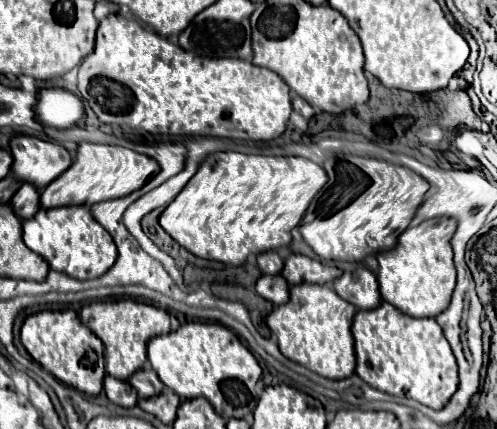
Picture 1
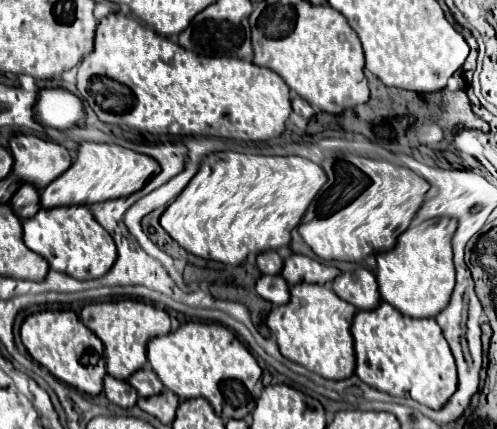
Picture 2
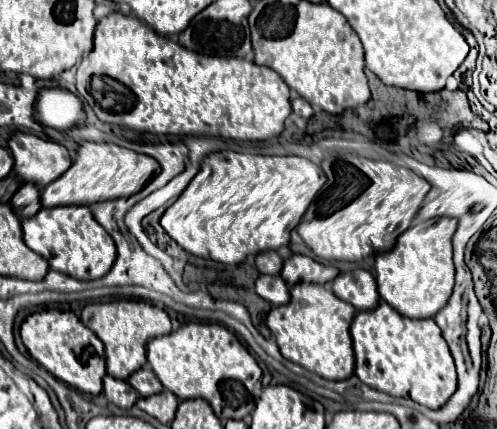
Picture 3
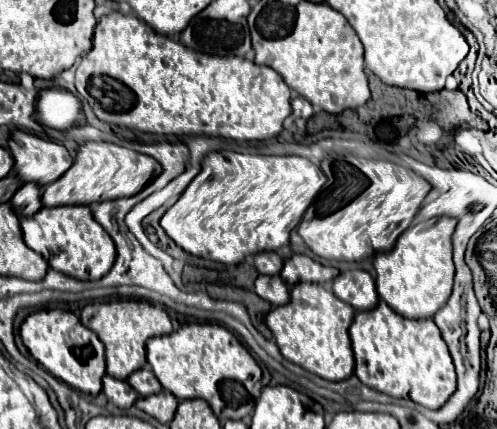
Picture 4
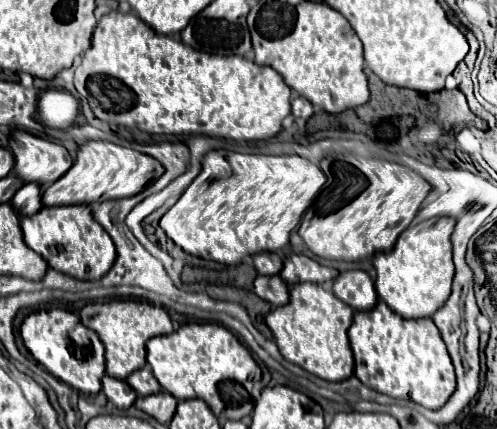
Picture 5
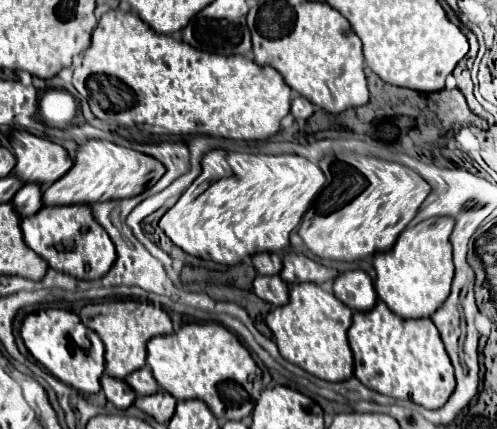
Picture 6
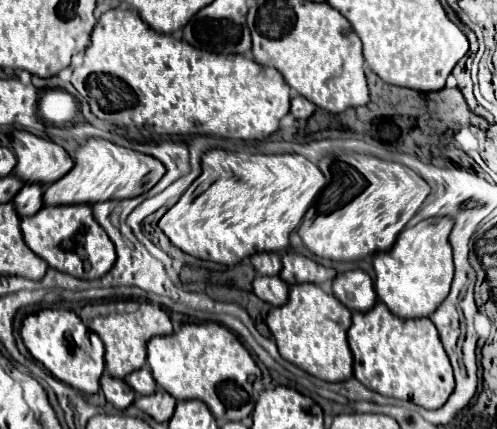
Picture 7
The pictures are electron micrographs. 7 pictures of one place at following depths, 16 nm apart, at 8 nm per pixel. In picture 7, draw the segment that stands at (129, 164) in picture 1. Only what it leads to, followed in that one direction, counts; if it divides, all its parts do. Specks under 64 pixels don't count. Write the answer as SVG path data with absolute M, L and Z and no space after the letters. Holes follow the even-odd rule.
M88 138L78 150L76 150L76 164L74 168L50 184L44 192L44 206L60 206L60 204L94 204L102 200L122 200L122 198L134 198L142 194L144 190L150 190L164 174L166 168L160 160L116 146L108 140L100 138Z

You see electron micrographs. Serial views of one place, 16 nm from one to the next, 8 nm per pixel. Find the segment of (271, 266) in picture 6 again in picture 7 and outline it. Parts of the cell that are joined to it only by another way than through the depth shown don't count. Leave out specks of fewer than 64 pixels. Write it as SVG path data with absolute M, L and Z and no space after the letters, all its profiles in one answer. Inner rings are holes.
M260 252L250 256L250 262L260 276L276 276L278 270L278 254L276 252Z

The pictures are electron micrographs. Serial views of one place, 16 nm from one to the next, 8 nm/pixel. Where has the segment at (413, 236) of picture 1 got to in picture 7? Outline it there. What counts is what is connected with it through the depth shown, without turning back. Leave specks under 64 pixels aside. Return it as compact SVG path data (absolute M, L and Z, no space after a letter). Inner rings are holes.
M452 218L422 220L412 228L404 228L392 250L374 254L374 288L392 314L400 318L424 318L430 316L448 296L454 276L452 248L448 244L450 230Z

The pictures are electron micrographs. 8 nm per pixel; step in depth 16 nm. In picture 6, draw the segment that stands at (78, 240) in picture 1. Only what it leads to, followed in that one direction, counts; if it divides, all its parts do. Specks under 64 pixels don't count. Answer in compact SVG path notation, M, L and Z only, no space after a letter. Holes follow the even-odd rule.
M44 206L34 216L22 218L20 222L24 242L32 248L40 258L48 262L50 268L70 274L80 280L96 280L102 278L114 264L116 252L110 236L104 228L94 220L90 206Z

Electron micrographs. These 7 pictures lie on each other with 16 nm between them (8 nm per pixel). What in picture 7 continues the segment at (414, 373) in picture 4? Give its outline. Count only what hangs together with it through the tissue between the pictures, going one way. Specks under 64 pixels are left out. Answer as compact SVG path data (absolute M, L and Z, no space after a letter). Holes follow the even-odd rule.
M378 302L368 312L352 312L352 326L348 330L348 344L354 354L354 376L360 380L366 388L400 398L400 400L414 400L414 404L434 410L440 408L450 392L454 390L454 378L452 378L452 366L448 362L448 356L440 344L438 330L432 324L430 318L398 318L388 308L384 308L382 302Z

